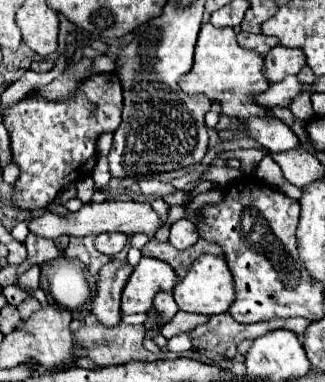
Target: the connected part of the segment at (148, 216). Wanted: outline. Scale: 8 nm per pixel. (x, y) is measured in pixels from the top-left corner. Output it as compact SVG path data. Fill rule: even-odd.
M101 201L101 203L87 203L83 205L77 213L67 213L67 215L53 215L53 213L45 213L43 217L37 219L29 219L29 229L41 237L47 239L55 239L61 235L69 235L69 237L87 237L87 235L101 235L101 233L147 233L149 237L153 237L159 229L159 215L153 211L153 207L149 203L137 203L137 201Z

